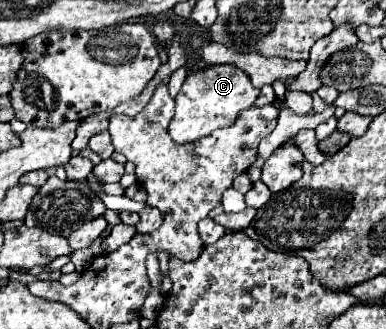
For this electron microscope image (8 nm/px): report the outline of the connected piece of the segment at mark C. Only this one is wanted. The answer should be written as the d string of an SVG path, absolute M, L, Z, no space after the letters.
M207 66L205 70L191 72L175 98L175 116L169 124L169 134L179 144L209 136L219 128L231 126L243 110L255 104L257 96L259 90L253 88L249 76L235 66Z

